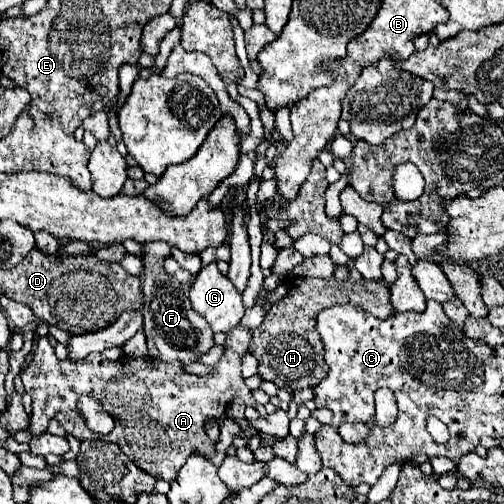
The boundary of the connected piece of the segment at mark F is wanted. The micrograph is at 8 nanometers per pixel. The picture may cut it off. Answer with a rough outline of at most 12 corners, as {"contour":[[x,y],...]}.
{"contour":[[145,242],[143,332],[151,358],[195,362],[213,342],[173,282],[165,242]]}

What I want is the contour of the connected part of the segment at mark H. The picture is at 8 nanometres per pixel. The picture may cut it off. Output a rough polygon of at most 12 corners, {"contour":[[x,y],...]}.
{"contour":[[293,276],[255,300],[265,320],[249,354],[279,388],[327,374],[317,314],[353,304],[393,314],[375,280]]}

